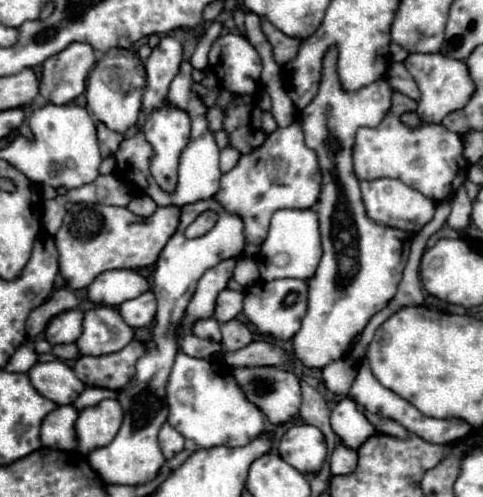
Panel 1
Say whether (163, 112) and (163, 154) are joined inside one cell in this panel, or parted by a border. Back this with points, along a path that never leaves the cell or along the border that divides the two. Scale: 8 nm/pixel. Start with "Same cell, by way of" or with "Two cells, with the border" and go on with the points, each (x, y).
Same cell, by way of (170, 148)

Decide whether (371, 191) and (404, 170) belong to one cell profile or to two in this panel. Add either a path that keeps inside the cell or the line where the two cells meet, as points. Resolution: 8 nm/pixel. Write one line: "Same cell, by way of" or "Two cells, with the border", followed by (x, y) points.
Two cells, with the border (359, 181), (381, 178), (399, 179), (408, 187), (413, 187), (428, 199), (437, 202)

